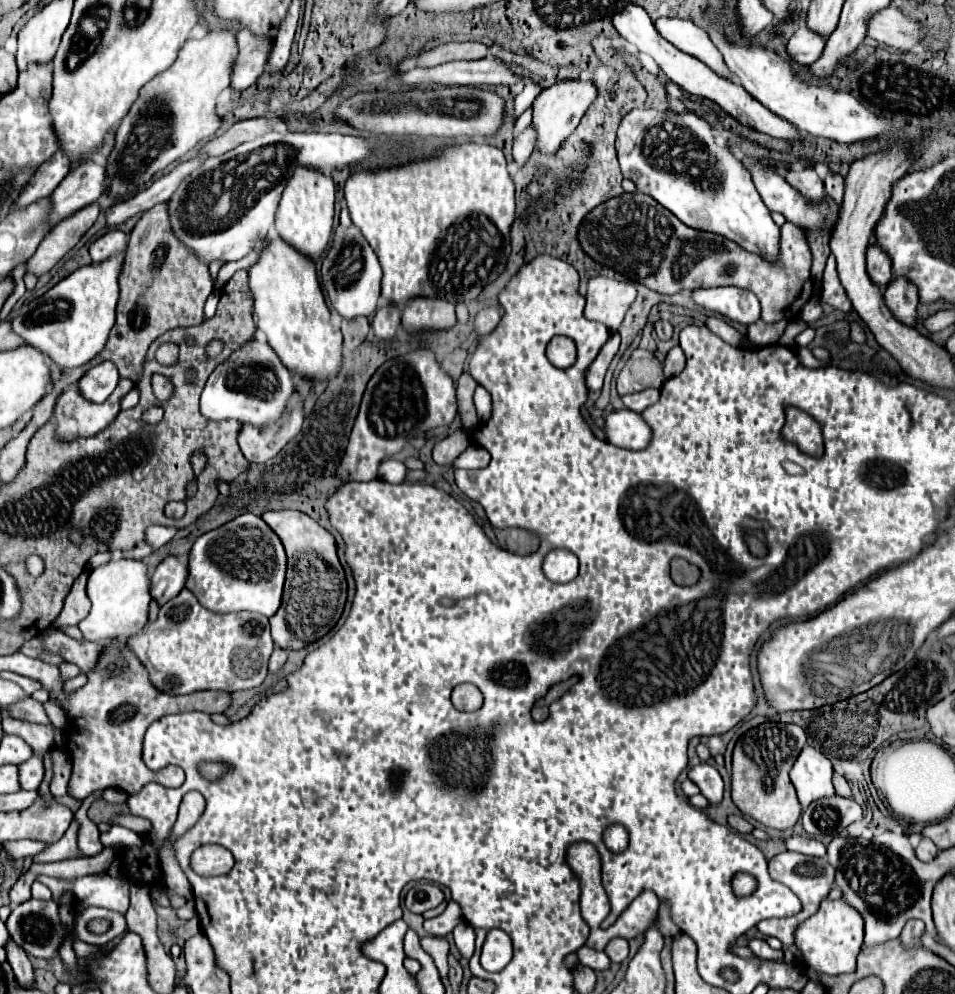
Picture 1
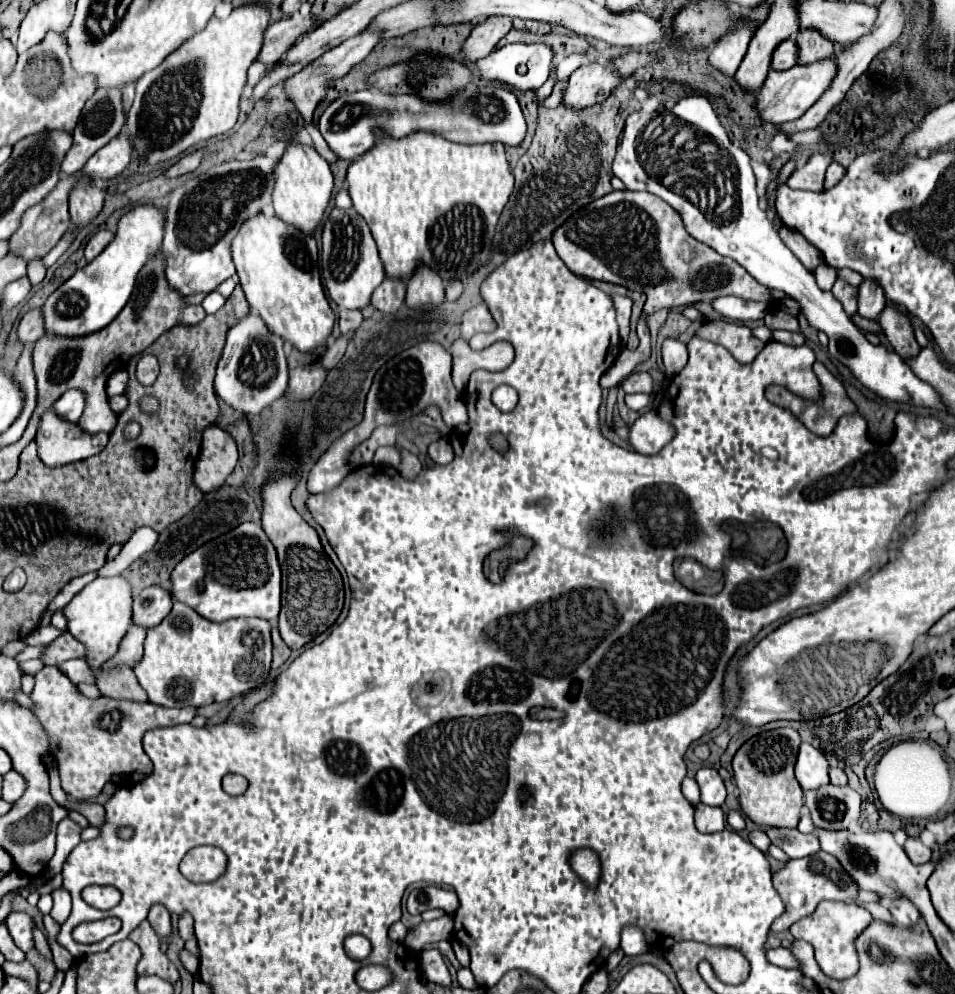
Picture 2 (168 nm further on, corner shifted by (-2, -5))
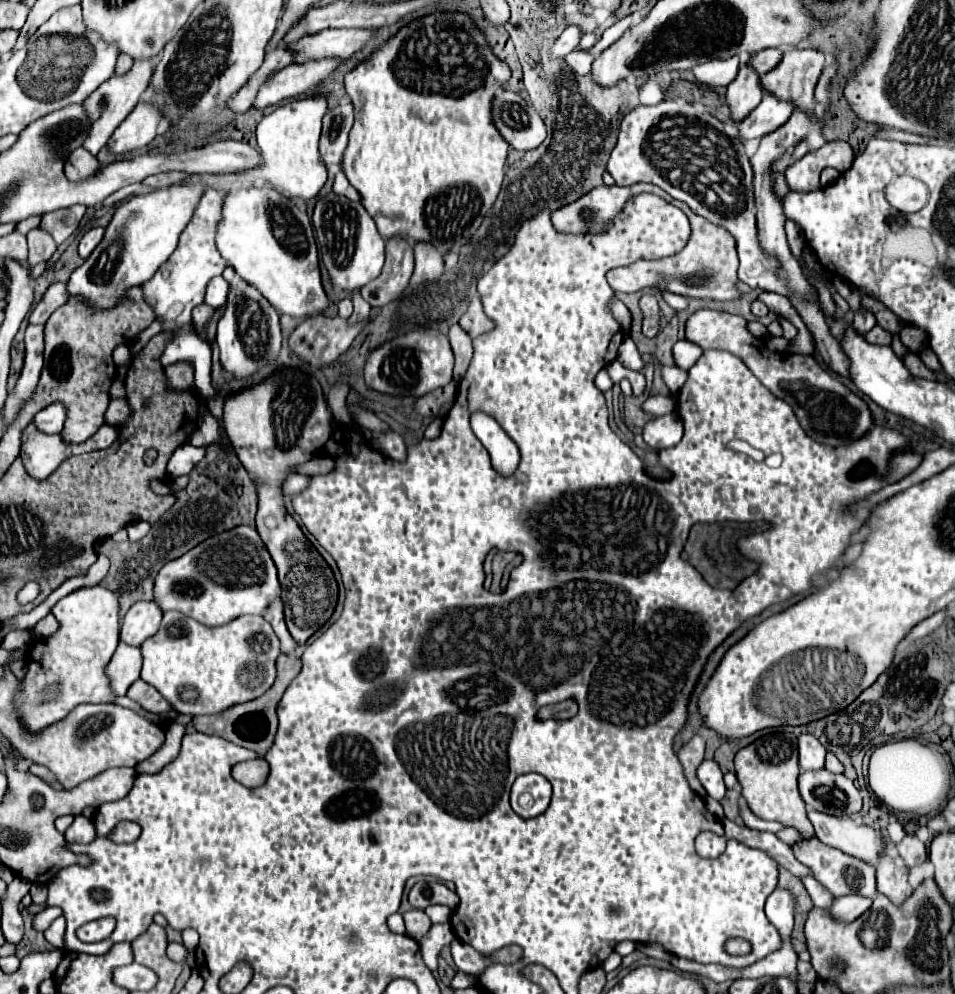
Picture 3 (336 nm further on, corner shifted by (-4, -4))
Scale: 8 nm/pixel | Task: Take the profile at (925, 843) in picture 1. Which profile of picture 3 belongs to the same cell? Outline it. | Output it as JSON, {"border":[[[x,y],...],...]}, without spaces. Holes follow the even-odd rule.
{"border":[[[914,834],[906,836],[900,844],[896,844],[896,850],[898,850],[900,858],[904,860],[904,864],[906,864],[908,868],[912,868],[912,866],[916,866],[916,864],[922,864],[922,862],[928,858],[926,846],[924,846]]]}

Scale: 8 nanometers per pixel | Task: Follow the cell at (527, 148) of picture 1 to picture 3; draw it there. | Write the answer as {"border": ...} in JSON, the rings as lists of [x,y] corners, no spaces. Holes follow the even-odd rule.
{"border":[[[574,50],[566,56],[566,62],[572,70],[582,70],[582,74],[588,74],[594,62],[594,56],[590,54],[590,50]]]}

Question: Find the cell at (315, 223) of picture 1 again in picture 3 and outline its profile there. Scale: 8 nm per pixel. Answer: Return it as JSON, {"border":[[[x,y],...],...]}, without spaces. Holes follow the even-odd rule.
{"border":[[[324,94],[318,96],[306,96],[306,98],[298,98],[298,100],[290,100],[288,104],[272,110],[268,116],[262,118],[262,122],[258,124],[256,136],[258,136],[258,148],[262,152],[264,164],[260,168],[254,170],[254,174],[262,176],[268,180],[270,186],[274,186],[280,194],[294,198],[300,196],[302,200],[310,200],[314,198],[320,188],[326,182],[326,166],[320,160],[318,154],[318,140],[320,140],[320,128],[322,128],[322,116],[328,112],[328,100]]]}

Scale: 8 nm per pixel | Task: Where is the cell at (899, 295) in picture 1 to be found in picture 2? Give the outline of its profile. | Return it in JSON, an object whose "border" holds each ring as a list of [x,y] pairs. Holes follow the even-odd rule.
{"border":[[[886,305],[884,311],[878,315],[878,323],[882,333],[888,337],[890,345],[896,349],[900,357],[914,357],[920,351],[920,345],[914,339],[912,321],[906,313],[896,309],[894,305]]]}

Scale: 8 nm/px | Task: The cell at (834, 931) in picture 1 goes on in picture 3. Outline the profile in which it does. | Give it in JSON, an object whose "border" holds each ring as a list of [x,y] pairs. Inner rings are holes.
{"border":[[[840,896],[834,900],[834,904],[828,908],[834,918],[852,922],[858,916],[862,916],[868,908],[872,906],[872,898],[862,898],[862,896]]]}

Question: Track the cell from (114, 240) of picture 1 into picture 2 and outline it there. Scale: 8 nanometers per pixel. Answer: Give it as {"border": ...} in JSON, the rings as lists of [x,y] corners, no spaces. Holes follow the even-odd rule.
{"border":[[[98,231],[86,245],[84,249],[84,255],[86,255],[86,261],[92,261],[96,259],[96,255],[100,255],[100,251],[104,251],[104,247],[108,247],[108,243],[112,241],[114,233],[110,231]]]}

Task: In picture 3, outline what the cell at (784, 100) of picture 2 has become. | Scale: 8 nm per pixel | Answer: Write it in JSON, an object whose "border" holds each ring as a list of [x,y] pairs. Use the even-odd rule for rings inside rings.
{"border":[[[764,94],[760,106],[750,112],[742,122],[738,122],[738,138],[740,140],[754,140],[770,134],[772,130],[780,128],[790,114],[794,112],[794,106],[790,102],[782,102],[772,94]]]}

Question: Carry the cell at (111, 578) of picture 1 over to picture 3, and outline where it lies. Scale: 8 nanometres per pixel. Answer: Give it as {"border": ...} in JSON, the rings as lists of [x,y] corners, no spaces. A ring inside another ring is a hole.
{"border":[[[84,586],[58,600],[52,614],[60,626],[52,636],[28,644],[28,672],[18,686],[18,694],[14,694],[18,722],[22,722],[30,734],[60,722],[74,706],[84,702],[100,704],[116,700],[110,678],[106,678],[106,666],[120,636],[118,596],[104,586]]]}

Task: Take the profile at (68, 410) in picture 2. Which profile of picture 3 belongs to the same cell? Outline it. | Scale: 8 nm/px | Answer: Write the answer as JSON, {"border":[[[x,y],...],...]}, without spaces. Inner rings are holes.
{"border":[[[54,402],[50,406],[46,406],[44,410],[40,410],[32,424],[38,428],[38,430],[44,430],[44,434],[60,434],[62,426],[64,426],[64,420],[66,420],[66,410],[60,402]]]}

